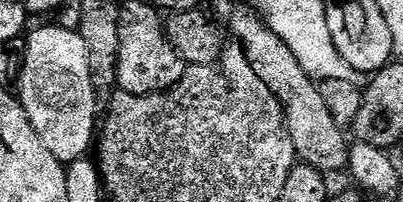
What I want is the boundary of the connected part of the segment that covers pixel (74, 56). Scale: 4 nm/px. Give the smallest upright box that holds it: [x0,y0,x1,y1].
[17,25,97,165]

